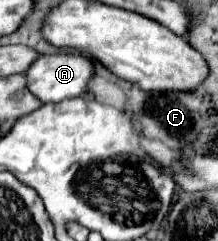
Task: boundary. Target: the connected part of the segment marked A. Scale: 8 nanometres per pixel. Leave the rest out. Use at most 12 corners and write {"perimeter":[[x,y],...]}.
{"perimeter":[[79,52],[39,56],[27,86],[43,102],[85,94],[93,60]]}

